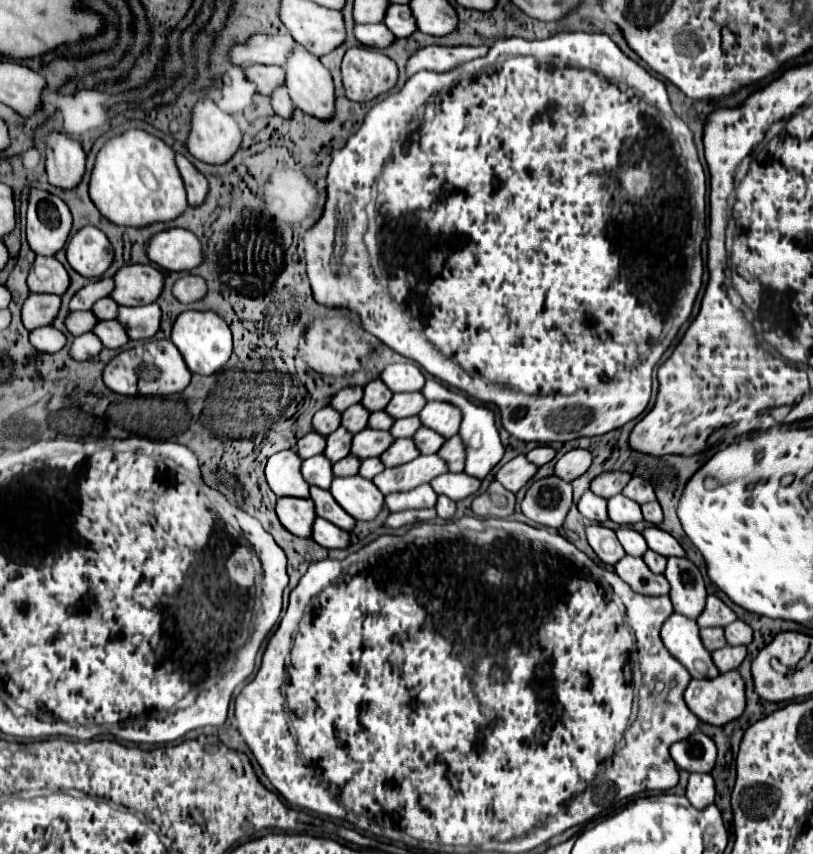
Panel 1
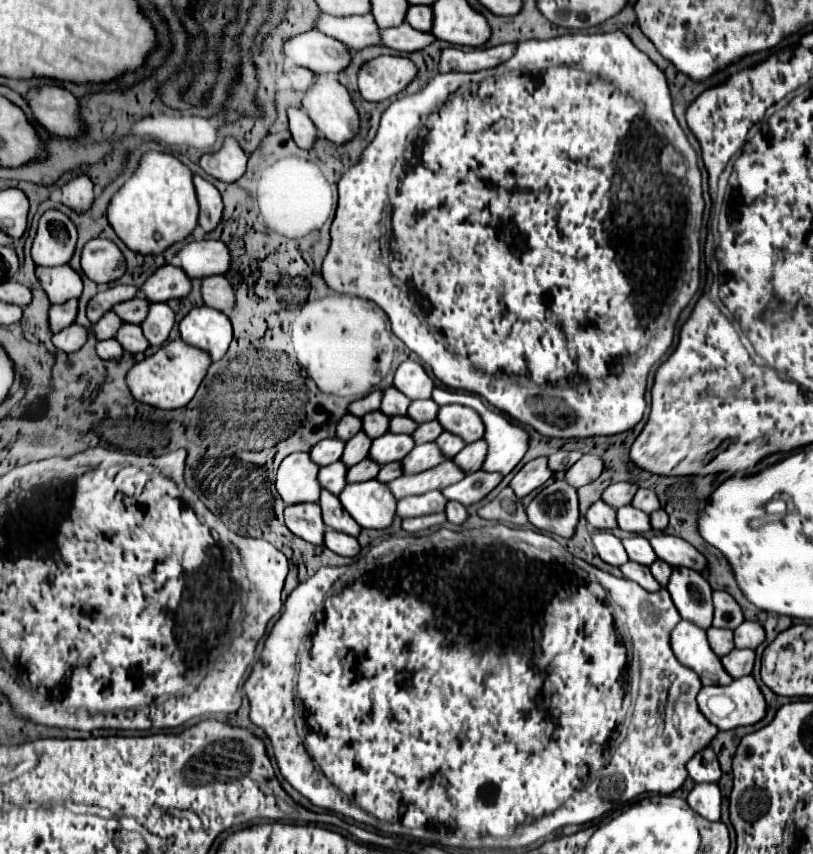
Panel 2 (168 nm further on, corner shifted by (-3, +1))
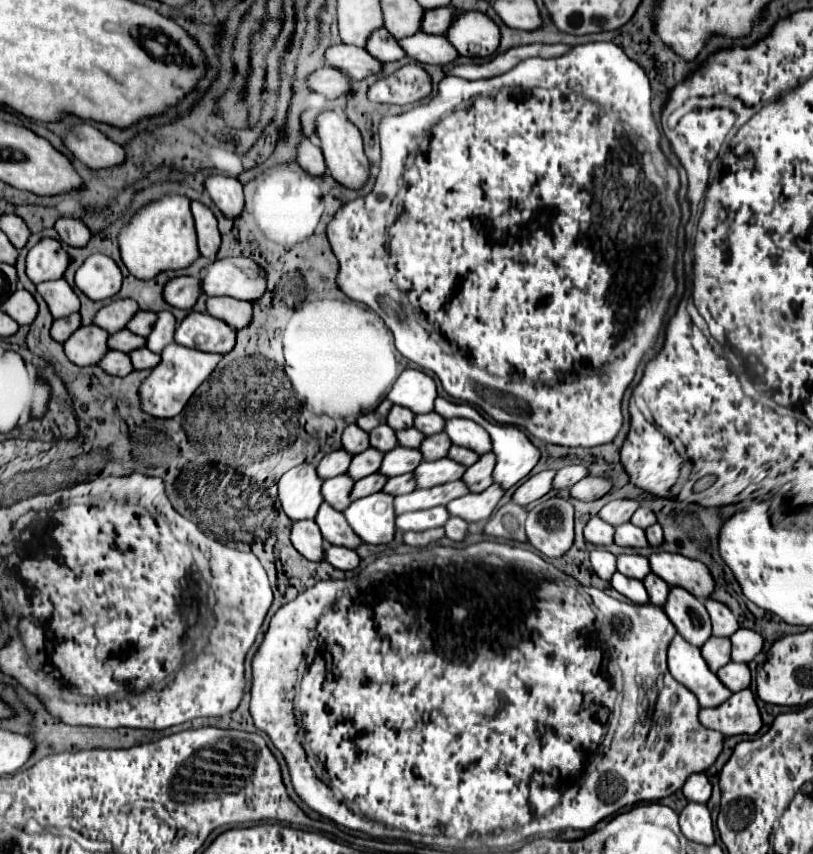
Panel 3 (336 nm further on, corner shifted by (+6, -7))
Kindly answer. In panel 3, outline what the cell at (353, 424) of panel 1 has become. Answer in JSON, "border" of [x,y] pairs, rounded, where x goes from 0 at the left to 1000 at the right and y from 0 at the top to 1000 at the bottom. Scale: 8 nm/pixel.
{"border":[[[466,498],[454,509],[456,509],[456,523],[466,526],[469,530],[476,530],[478,526],[486,526],[491,521],[486,505],[478,502],[478,498]]]}

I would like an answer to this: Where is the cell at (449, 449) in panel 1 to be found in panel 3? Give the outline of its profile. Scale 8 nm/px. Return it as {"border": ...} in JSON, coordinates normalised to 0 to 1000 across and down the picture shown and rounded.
{"border":[[[597,530],[597,533],[592,533],[592,537],[584,544],[574,547],[569,563],[574,566],[579,577],[592,577],[601,568],[606,568],[606,544],[609,544],[606,530]]]}

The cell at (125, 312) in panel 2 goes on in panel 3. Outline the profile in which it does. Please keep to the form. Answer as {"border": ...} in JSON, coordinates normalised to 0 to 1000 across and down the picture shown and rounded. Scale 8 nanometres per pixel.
{"border":[[[171,364],[156,381],[156,385],[161,390],[169,390],[173,395],[181,395],[188,388],[188,378],[193,376],[193,367],[186,364]]]}

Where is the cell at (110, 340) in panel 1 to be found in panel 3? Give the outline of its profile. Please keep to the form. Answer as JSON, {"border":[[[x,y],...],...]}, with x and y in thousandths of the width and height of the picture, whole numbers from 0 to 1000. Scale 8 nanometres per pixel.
{"border":[[[181,406],[169,409],[169,411],[159,413],[159,416],[161,416],[161,423],[164,423],[166,432],[188,432],[188,430],[193,430],[198,425],[198,416],[191,416]]]}

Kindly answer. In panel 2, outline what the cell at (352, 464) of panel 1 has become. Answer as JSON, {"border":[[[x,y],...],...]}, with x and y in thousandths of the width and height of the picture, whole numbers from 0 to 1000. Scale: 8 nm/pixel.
{"border":[[[443,540],[440,544],[433,544],[428,547],[428,554],[426,554],[426,563],[428,566],[443,566],[443,563],[453,563],[453,561],[460,561],[465,556],[465,549],[467,544],[462,540]]]}

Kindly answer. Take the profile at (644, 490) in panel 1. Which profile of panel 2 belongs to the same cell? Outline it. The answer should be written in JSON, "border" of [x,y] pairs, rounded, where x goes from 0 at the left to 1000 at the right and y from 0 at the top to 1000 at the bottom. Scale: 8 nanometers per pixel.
{"border":[[[787,570],[787,573],[782,575],[782,580],[780,580],[780,584],[777,584],[777,591],[780,591],[782,596],[797,601],[797,603],[812,594],[807,577],[804,577],[802,573],[792,573],[792,570]]]}

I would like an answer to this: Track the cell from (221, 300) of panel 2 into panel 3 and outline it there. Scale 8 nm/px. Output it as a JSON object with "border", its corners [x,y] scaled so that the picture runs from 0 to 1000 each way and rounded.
{"border":[[[257,348],[255,364],[282,378],[287,385],[301,385],[311,374],[311,357],[287,348]]]}

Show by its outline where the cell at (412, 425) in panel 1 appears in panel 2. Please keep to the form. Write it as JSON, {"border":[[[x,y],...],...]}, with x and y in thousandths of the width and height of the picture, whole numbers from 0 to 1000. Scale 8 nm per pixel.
{"border":[[[524,493],[524,495],[517,495],[512,500],[507,512],[509,512],[509,519],[526,519],[526,516],[534,516],[544,505],[546,502],[539,493]]]}

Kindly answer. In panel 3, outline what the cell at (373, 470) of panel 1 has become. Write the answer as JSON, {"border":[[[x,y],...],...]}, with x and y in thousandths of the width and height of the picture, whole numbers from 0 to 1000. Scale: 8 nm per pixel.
{"border":[[[498,554],[498,556],[491,556],[491,559],[481,559],[476,563],[476,568],[471,570],[474,577],[478,580],[493,580],[493,577],[506,577],[510,573],[510,563],[508,563],[508,554]]]}

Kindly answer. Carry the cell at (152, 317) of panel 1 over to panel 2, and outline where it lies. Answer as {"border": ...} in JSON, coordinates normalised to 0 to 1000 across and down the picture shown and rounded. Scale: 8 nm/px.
{"border":[[[185,355],[185,369],[175,376],[175,390],[187,406],[197,406],[214,381],[214,364],[204,355]]]}

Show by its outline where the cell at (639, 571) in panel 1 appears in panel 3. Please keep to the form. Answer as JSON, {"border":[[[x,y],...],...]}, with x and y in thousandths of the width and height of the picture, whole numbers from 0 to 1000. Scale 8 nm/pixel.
{"border":[[[756,671],[754,678],[752,678],[752,685],[756,692],[761,692],[764,697],[769,697],[774,704],[779,706],[798,706],[798,699],[796,699],[796,692],[791,687],[791,680],[784,680],[784,678],[776,678],[776,676],[769,676],[764,671]]]}

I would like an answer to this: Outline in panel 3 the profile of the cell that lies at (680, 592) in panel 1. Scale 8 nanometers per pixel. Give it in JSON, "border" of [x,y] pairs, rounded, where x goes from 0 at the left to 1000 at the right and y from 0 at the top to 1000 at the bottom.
{"border":[[[828,687],[815,713],[825,730],[833,734],[835,744],[850,755],[862,758],[875,746],[875,727],[865,704],[843,690]]]}

